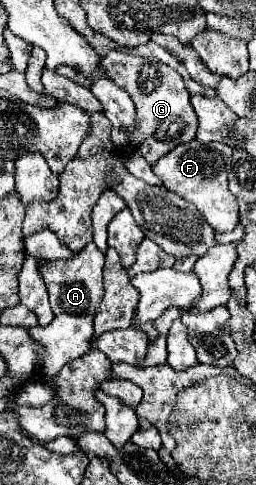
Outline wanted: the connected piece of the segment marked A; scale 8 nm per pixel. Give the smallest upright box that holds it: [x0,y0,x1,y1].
[30,243,104,375]

